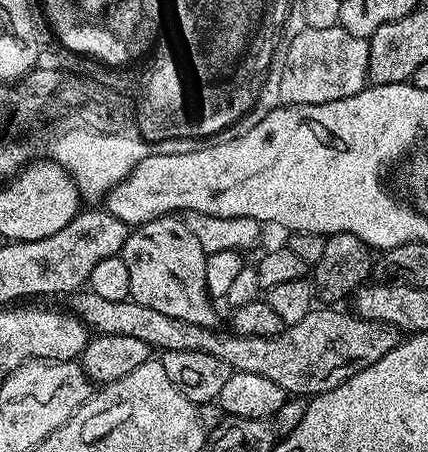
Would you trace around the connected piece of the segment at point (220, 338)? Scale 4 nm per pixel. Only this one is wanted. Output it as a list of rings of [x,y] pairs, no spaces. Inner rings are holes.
[[[80,291],[71,298],[71,312],[75,313],[89,330],[96,335],[130,335],[130,339],[142,339],[142,343],[152,346],[153,350],[169,353],[170,351],[202,351],[206,355],[214,355],[222,359],[233,371],[241,373],[250,371],[250,375],[263,375],[273,383],[278,383],[285,394],[305,399],[318,393],[325,393],[358,375],[358,371],[366,371],[366,367],[378,363],[382,355],[390,355],[394,347],[402,340],[401,330],[395,325],[387,325],[381,321],[367,321],[355,312],[343,313],[340,307],[314,307],[306,319],[285,327],[273,337],[243,337],[231,331],[220,333],[216,329],[198,327],[198,323],[186,323],[186,319],[174,319],[171,315],[162,315],[162,311],[154,311],[154,307],[142,307],[142,303],[105,299],[103,295],[94,295],[90,291]]]

